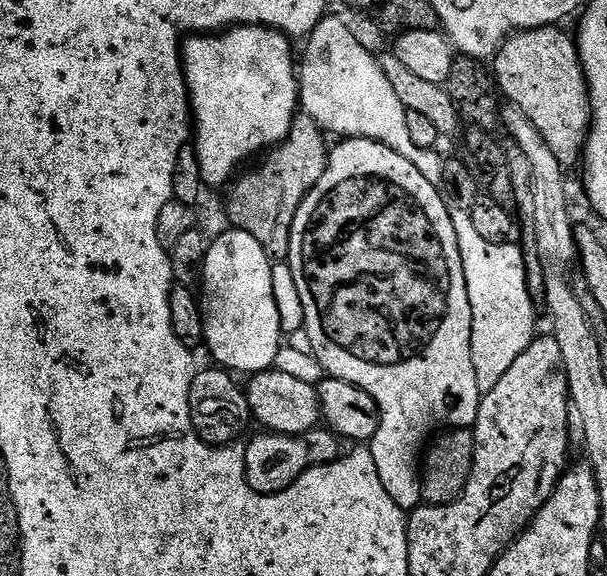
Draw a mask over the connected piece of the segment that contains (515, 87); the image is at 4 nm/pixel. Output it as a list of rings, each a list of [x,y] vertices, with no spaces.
[[[561,25],[545,26],[510,35],[492,59],[492,73],[501,97],[532,120],[532,128],[544,136],[552,156],[562,167],[571,168],[577,162],[579,165],[586,153],[591,120],[590,87],[586,84],[577,41],[562,29]]]

